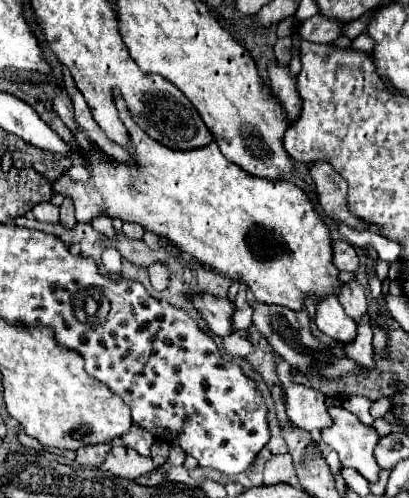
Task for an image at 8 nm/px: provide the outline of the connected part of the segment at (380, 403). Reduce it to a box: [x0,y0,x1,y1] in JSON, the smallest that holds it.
[370,398,392,419]

